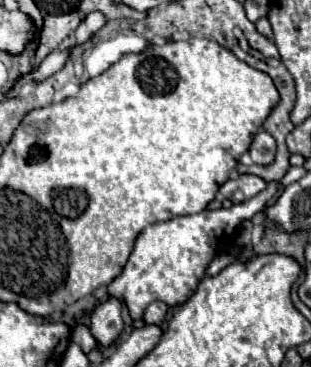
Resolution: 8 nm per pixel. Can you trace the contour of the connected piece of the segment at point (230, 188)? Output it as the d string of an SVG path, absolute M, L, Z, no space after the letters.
M243 173L243 175L237 175L235 179L227 179L219 187L219 193L225 199L229 199L231 203L243 203L243 201L255 197L265 187L267 187L267 183L261 177L257 177L253 173Z

